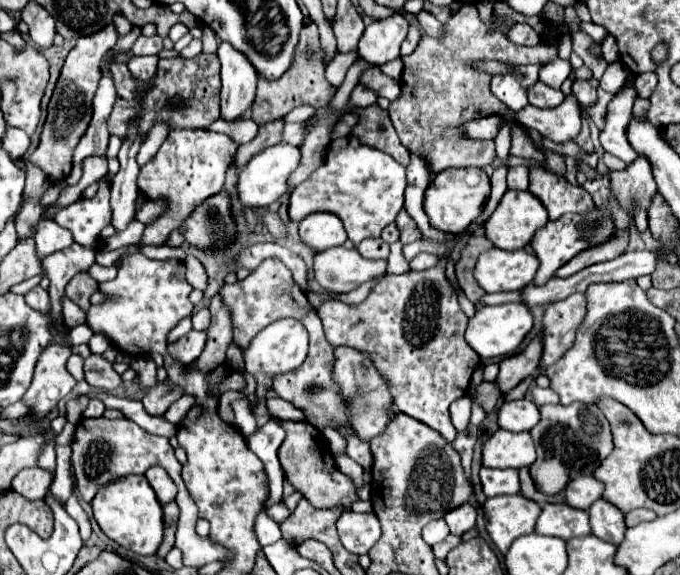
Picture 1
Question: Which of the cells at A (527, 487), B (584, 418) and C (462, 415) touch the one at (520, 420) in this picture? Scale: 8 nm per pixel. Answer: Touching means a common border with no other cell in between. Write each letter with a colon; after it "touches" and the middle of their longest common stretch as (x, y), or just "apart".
A: apart
B: touches (539, 418)
C: apart

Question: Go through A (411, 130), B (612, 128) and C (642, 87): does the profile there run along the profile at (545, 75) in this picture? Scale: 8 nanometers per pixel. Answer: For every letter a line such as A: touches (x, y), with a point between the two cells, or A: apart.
A: touches (549, 59)
B: apart
C: apart

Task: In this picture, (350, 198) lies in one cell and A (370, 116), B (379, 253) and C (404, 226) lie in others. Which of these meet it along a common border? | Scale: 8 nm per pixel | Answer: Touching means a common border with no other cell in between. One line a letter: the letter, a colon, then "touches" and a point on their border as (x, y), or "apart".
A: touches (377, 149)
B: touches (367, 238)
C: touches (397, 215)

